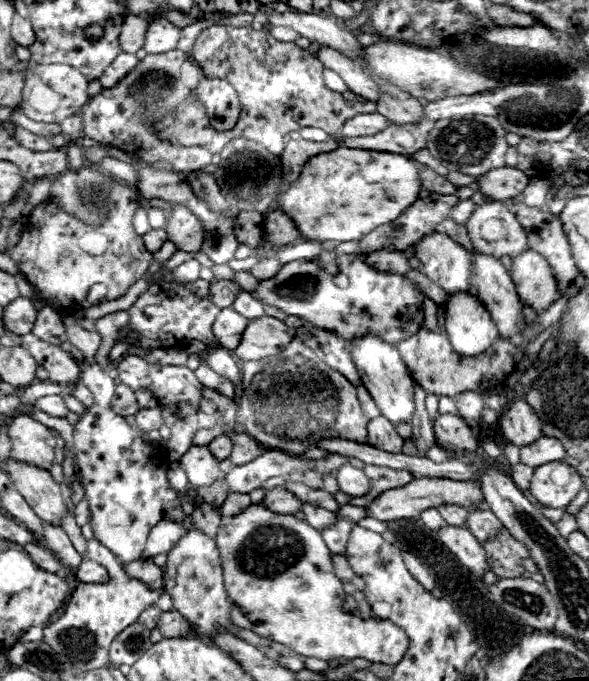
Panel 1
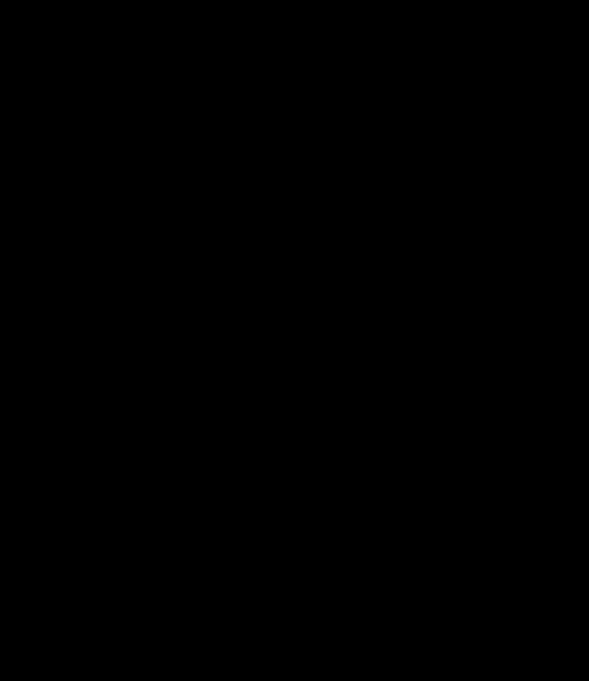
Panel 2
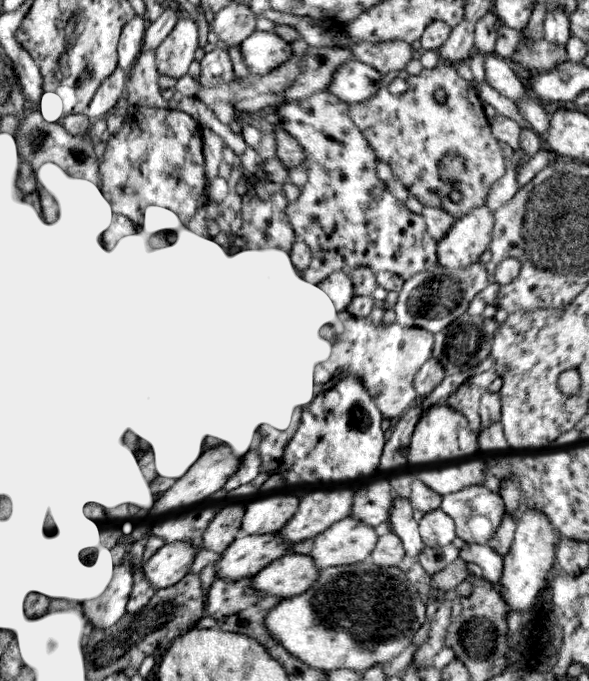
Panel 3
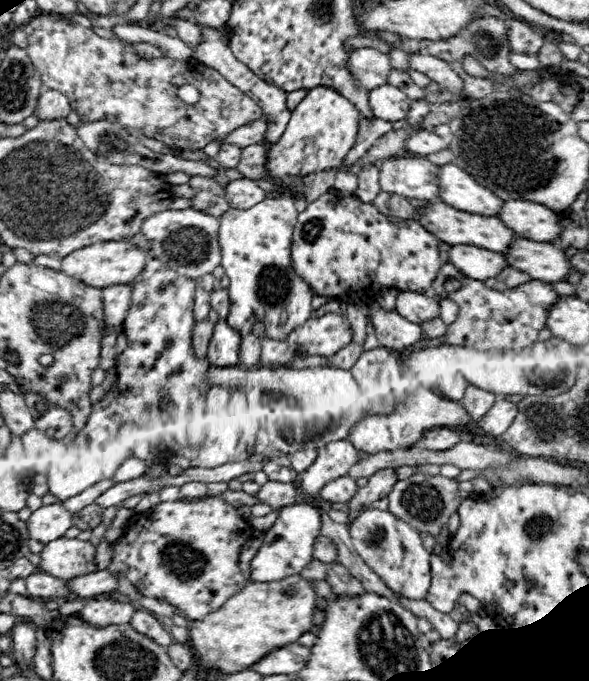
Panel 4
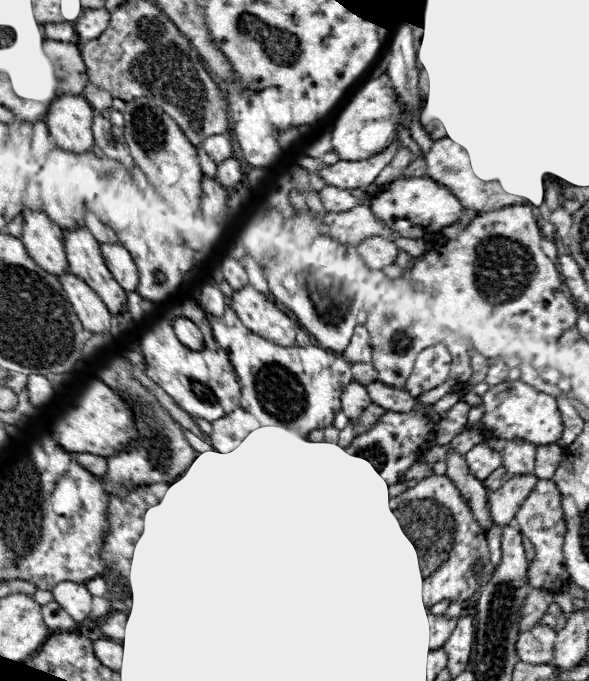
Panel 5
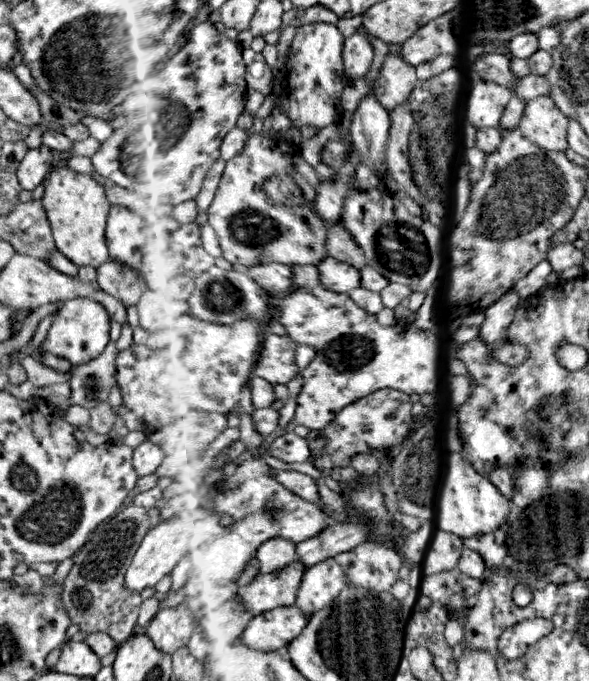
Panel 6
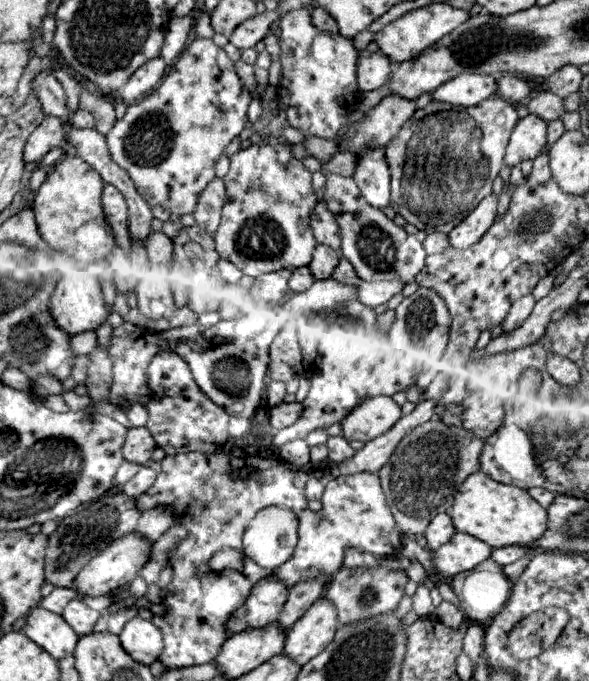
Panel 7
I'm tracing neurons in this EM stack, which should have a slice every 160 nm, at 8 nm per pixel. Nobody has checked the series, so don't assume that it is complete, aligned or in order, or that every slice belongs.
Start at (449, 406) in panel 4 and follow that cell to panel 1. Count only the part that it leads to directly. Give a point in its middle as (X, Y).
(460, 542)

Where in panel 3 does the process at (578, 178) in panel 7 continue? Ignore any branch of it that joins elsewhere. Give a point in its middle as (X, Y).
(575, 135)

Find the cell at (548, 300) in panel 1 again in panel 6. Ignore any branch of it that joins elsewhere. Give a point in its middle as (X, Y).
(268, 632)

